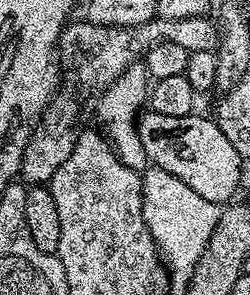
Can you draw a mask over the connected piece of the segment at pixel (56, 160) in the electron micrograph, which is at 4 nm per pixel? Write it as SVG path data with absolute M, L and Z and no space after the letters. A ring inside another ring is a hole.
M159 16L137 26L103 26L87 20L69 21L56 42L58 61L62 77L56 95L48 103L42 115L44 127L37 129L26 144L19 177L32 186L44 186L51 183L54 172L74 152L78 136L93 121L97 113L100 98L130 67L143 59L144 53L159 42L173 42L186 48L189 54L215 50L220 41L217 23L208 16L190 16L170 20Z

